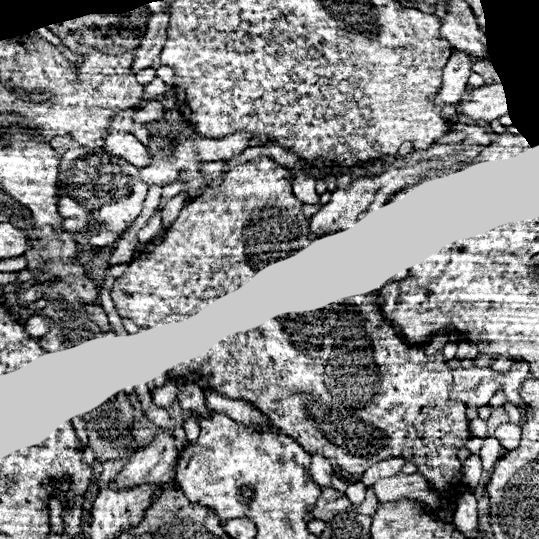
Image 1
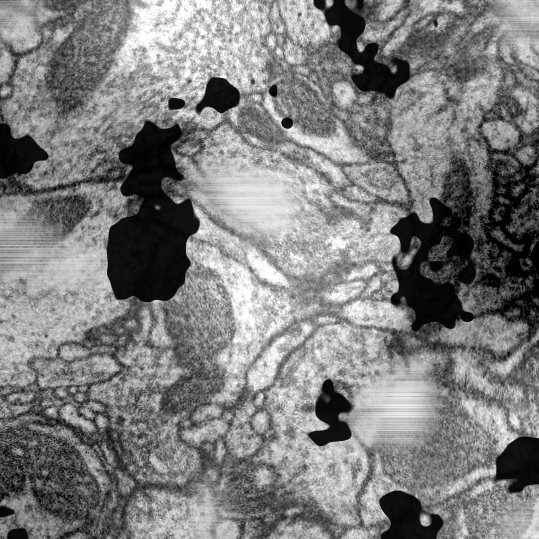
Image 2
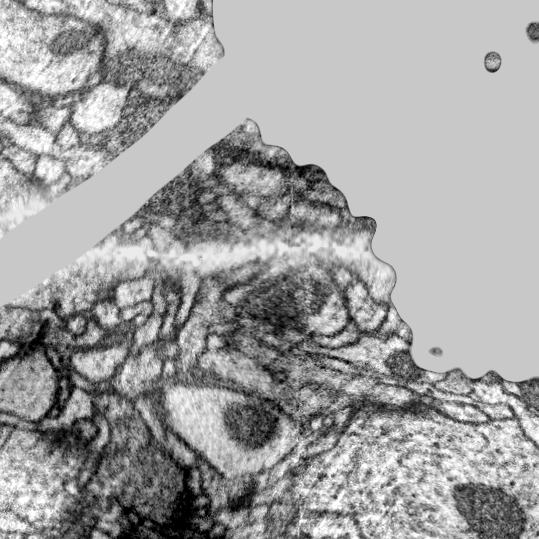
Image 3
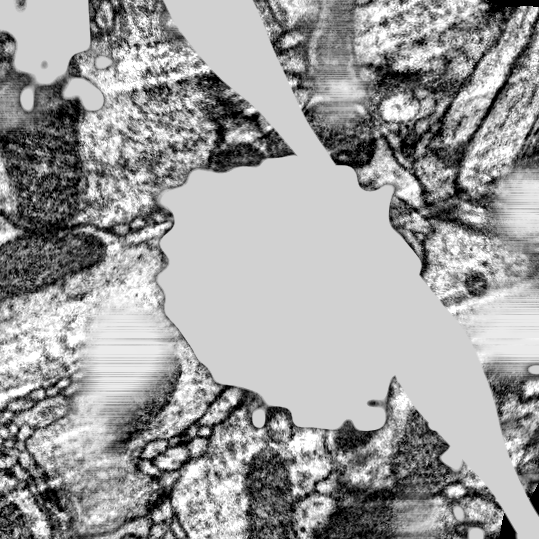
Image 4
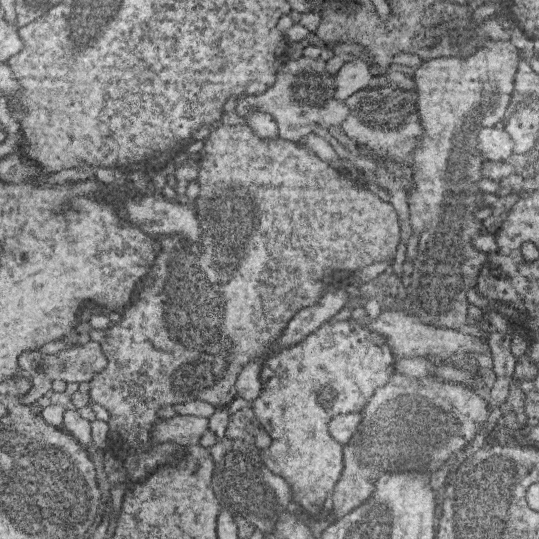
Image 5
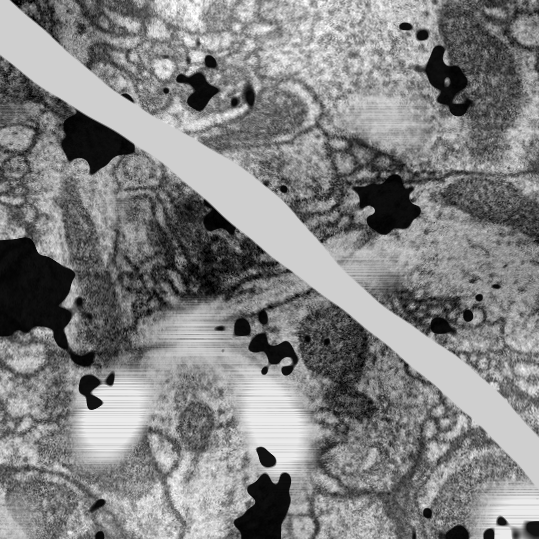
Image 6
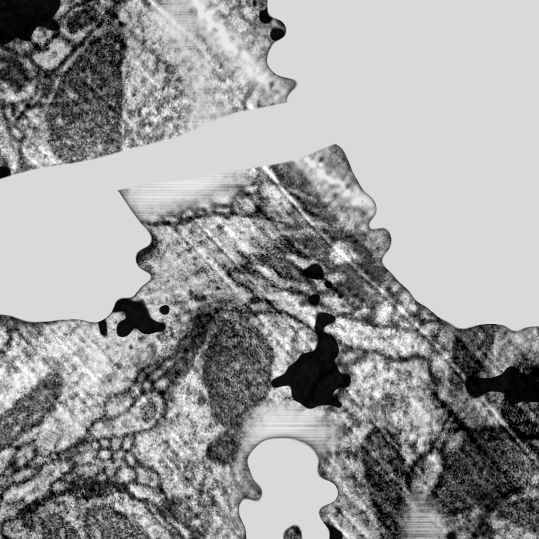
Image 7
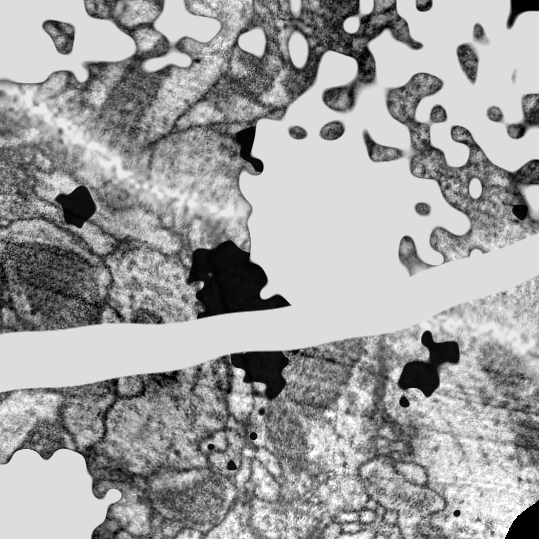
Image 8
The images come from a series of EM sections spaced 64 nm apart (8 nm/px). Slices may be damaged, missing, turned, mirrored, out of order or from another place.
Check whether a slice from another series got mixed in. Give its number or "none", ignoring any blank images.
3

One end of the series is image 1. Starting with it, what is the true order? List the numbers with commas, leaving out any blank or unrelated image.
1, 5, 8, 2, 6, 7, 4

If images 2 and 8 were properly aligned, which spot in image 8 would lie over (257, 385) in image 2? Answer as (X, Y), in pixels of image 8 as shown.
(239, 408)

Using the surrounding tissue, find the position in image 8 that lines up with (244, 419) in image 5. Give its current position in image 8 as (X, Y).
(228, 440)

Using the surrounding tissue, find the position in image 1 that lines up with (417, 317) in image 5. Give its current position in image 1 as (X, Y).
(139, 446)

